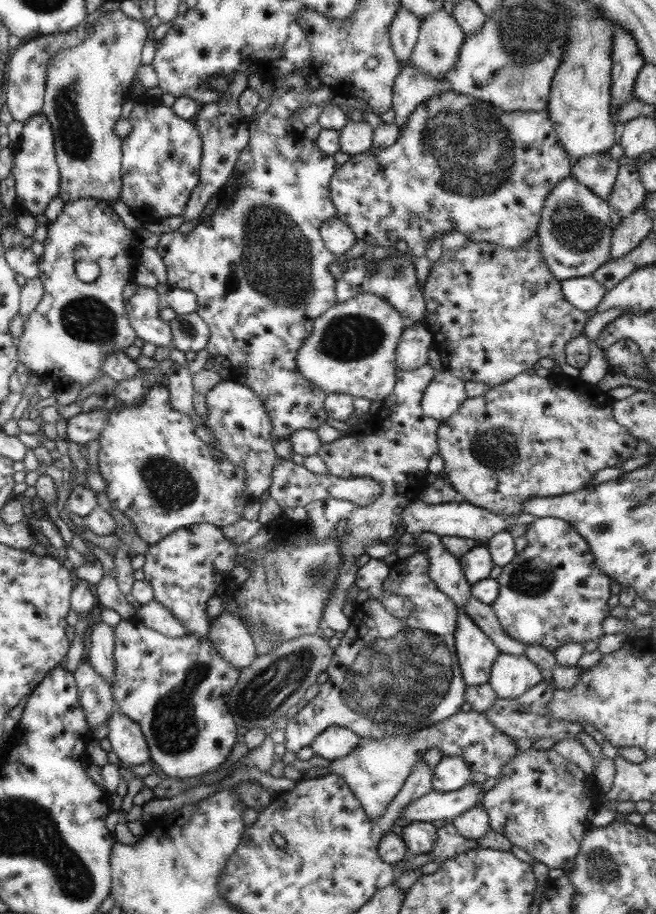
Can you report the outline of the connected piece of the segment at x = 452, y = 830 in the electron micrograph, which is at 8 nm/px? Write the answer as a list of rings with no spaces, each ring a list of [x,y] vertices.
[[[446,823],[436,829],[436,839],[428,854],[440,863],[466,850],[473,850],[475,847],[477,847],[476,841],[461,836],[453,823]]]

